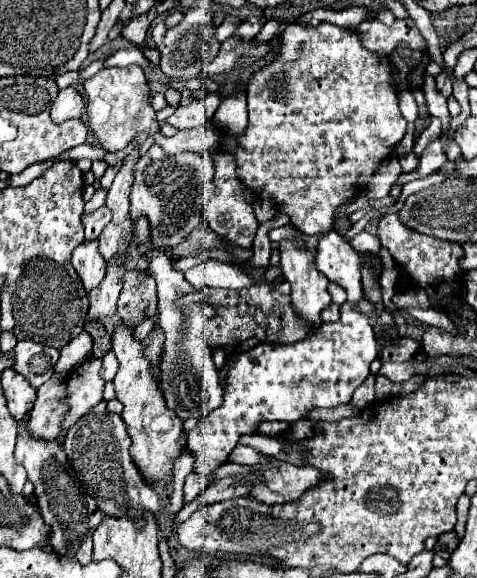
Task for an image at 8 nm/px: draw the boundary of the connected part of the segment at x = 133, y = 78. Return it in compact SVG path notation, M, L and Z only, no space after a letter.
M141 66L103 68L97 76L85 80L87 120L107 152L125 150L133 136L141 132L157 136L159 124L155 122L155 110L151 106L145 106L145 86L147 76Z

